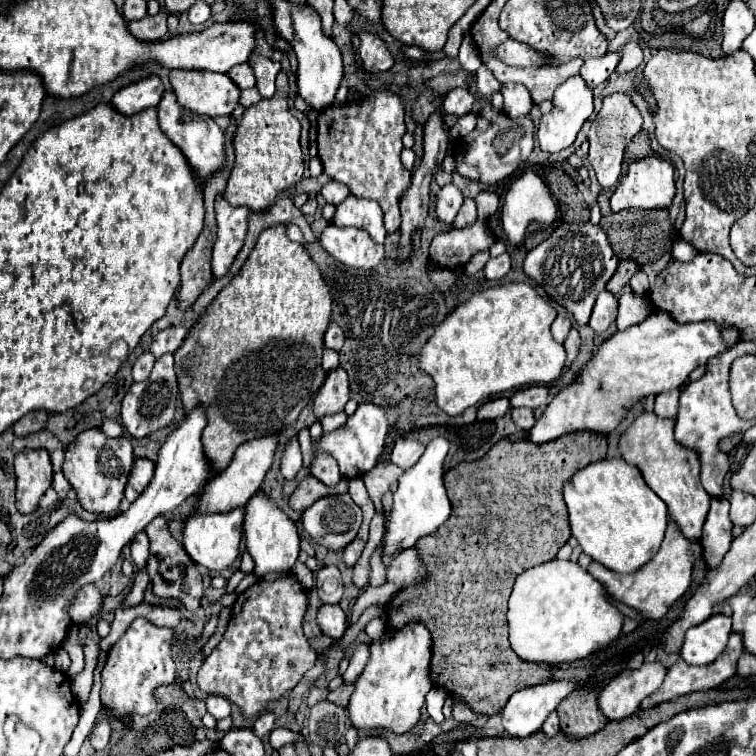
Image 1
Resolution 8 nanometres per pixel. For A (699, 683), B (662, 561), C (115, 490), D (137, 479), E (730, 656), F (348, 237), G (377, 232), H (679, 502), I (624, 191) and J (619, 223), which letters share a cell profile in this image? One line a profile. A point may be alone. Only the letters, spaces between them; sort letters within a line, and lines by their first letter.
A E
B
C
D
F
G
H
I
J

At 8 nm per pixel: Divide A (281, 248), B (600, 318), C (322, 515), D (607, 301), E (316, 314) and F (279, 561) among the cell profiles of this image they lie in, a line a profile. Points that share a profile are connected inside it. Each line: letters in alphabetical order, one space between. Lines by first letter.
A E
B D
C
F

